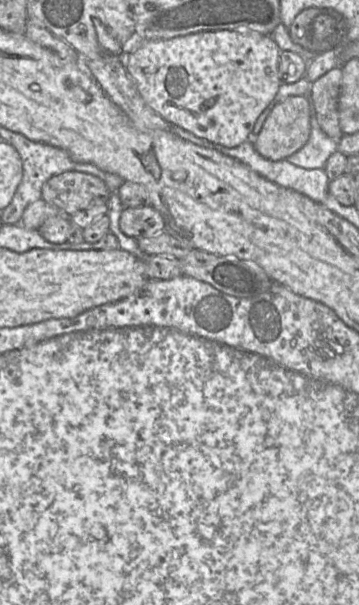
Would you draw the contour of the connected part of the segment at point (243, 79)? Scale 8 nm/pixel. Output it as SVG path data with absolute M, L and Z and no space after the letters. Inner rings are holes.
M217 30L202 31L177 36L169 39L147 40L133 52L121 59L127 72L136 84L136 87L145 103L171 125L177 125L191 132L199 138L228 148L233 148L253 138L253 128L260 114L267 108L276 96L282 81L279 78L279 63L281 50L270 35L261 34L253 30Z

